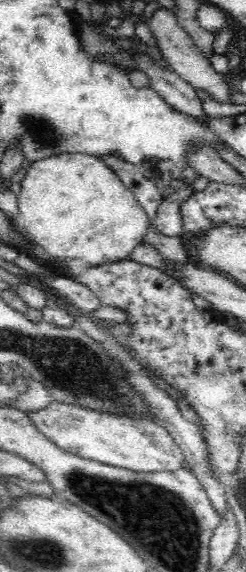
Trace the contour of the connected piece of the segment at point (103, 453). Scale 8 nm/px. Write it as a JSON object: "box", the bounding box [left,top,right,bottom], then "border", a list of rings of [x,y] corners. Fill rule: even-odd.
{"box":[28,400,187,471],"border":[[[53,400],[47,407],[28,412],[31,422],[48,440],[53,441],[62,451],[105,465],[122,467],[131,471],[179,471],[187,469],[182,450],[174,442],[165,426],[143,415],[139,419],[129,415],[117,415],[99,411],[96,416],[86,407]]]}

